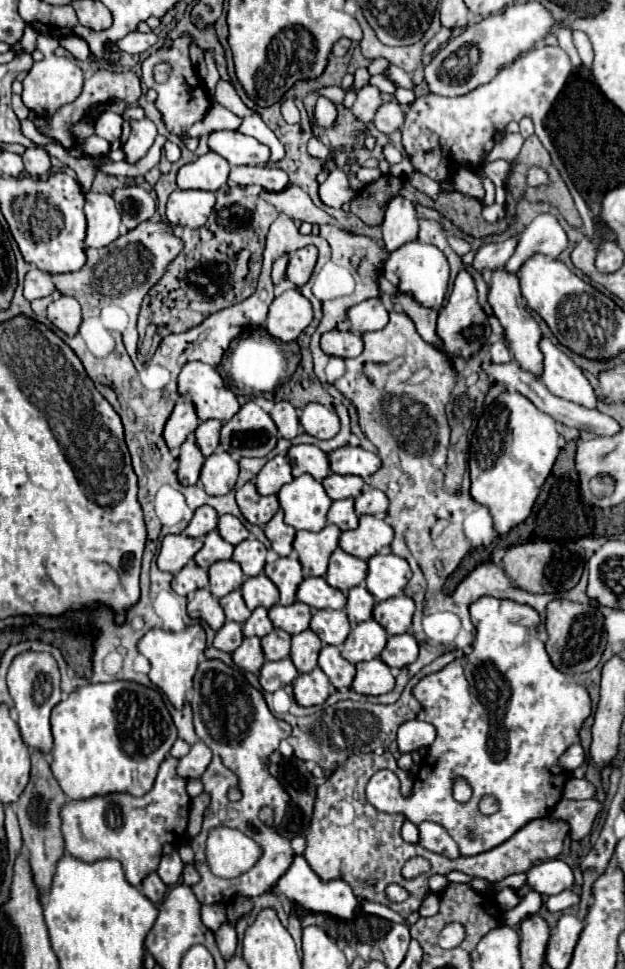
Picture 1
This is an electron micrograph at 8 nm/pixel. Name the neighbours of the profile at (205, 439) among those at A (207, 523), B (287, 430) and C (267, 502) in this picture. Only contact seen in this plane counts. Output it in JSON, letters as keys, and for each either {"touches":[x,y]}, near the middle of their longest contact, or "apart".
{"A":"apart","B":"apart","C":"apart"}

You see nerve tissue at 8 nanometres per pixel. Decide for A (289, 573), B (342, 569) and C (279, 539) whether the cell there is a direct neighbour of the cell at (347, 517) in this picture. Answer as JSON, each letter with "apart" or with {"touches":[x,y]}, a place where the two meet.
{"A":"apart","B":"apart","C":"apart"}

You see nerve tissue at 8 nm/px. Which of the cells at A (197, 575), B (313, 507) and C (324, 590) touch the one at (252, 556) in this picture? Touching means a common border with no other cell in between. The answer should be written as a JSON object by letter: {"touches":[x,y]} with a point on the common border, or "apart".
{"A":"apart","B":"apart","C":"apart"}

